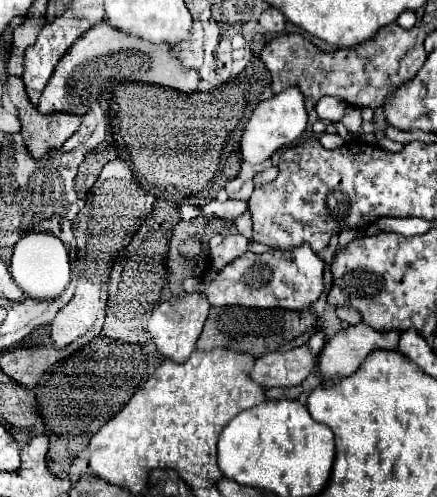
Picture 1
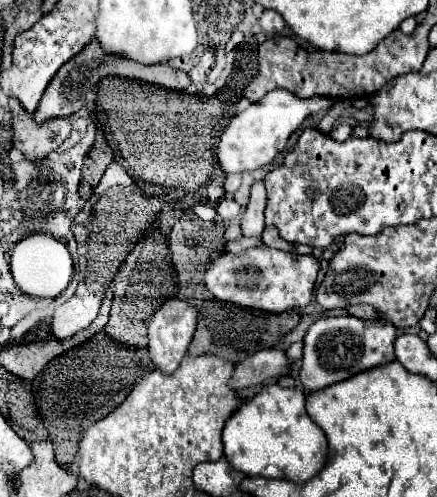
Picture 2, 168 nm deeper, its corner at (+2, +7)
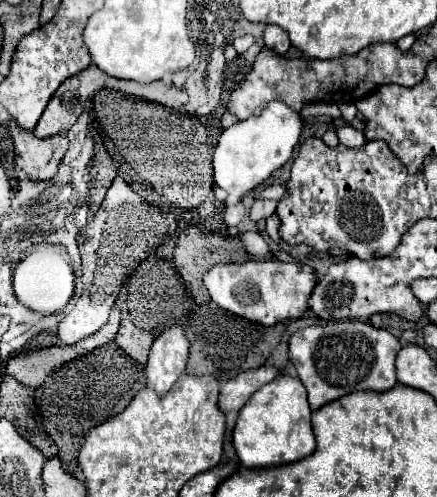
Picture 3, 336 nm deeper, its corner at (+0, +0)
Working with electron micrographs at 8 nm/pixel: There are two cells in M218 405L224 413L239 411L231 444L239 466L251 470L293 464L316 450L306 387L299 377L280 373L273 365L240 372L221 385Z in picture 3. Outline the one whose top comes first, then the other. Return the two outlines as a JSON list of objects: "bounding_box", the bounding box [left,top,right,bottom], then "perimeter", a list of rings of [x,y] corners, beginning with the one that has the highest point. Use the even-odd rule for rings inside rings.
[{"bounding_box":[218,365,279,413],"perimeter":[[[263,365],[253,370],[240,372],[221,385],[218,405],[224,413],[240,411],[256,391],[260,390],[276,376],[279,370],[273,365]]]},{"bounding_box":[231,371,316,470],"perimeter":[[[285,371],[262,386],[239,411],[231,434],[231,444],[239,466],[251,470],[275,468],[299,462],[313,454],[316,440],[311,412],[306,387],[299,377],[293,378]]]}]

